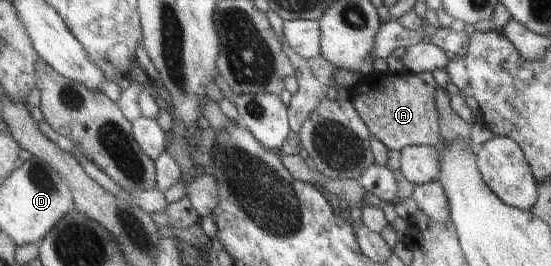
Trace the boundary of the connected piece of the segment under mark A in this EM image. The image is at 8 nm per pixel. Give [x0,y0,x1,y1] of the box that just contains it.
[347,72,439,151]

